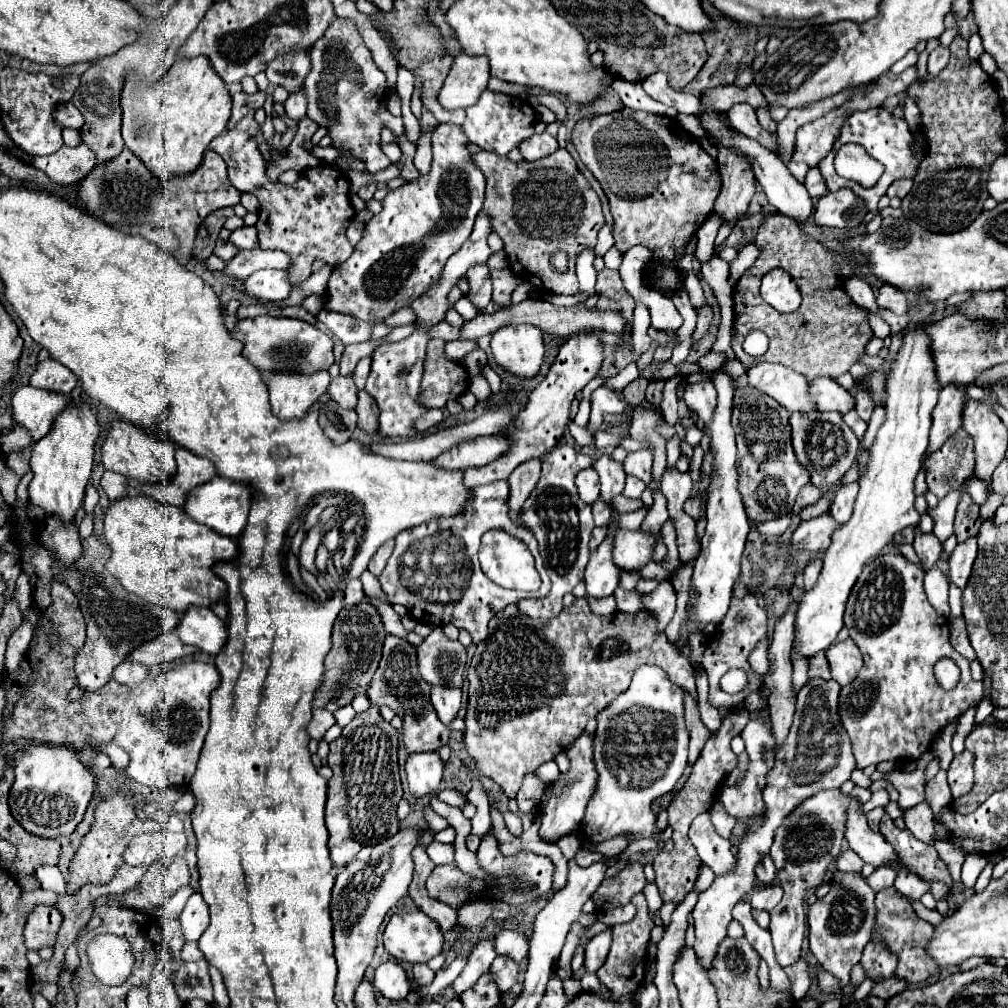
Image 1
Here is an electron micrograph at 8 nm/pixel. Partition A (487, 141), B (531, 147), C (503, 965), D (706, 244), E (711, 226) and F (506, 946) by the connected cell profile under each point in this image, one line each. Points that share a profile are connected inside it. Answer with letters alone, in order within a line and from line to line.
A
B
C
D E
F

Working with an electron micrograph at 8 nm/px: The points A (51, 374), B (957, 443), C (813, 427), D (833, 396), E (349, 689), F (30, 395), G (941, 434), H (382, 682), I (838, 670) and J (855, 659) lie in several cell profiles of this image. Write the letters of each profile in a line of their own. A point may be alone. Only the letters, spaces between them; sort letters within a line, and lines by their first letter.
A
B
C
D
E
F
G
H
I J

